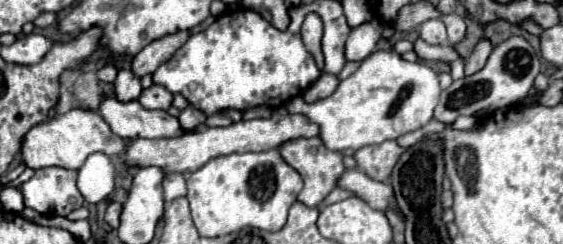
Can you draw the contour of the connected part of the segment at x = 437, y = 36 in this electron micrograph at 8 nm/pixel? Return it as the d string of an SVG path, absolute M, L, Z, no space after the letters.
M428 20L418 28L418 36L428 44L446 44L446 28L440 20Z

